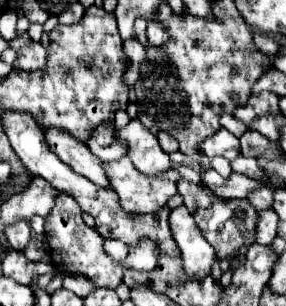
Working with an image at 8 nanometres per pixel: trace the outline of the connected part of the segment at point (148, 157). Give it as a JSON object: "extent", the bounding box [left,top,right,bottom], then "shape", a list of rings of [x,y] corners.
{"extent":[117,119,171,175],"shape":[[[131,119],[129,125],[119,129],[117,133],[129,145],[129,157],[141,173],[157,175],[171,169],[169,153],[161,149],[157,137],[147,127],[143,127],[139,119]]]}

